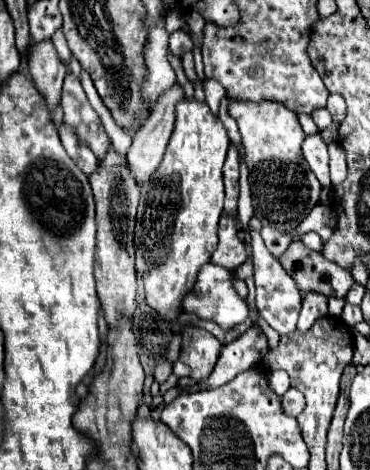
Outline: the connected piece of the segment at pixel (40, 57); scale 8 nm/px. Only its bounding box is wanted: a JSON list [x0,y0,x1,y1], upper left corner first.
[28,41,68,113]

